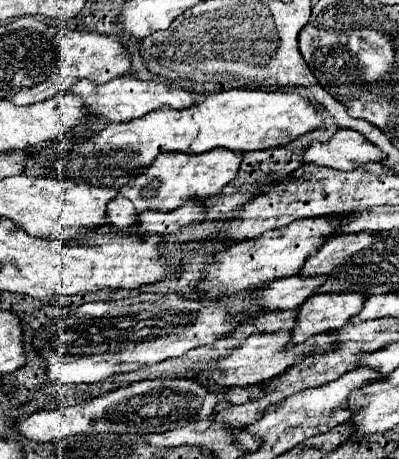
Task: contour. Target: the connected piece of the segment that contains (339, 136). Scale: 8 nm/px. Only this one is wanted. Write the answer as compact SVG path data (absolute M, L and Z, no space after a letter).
M337 129L329 141L313 141L303 149L303 163L351 171L367 161L381 161L383 153L353 129Z

